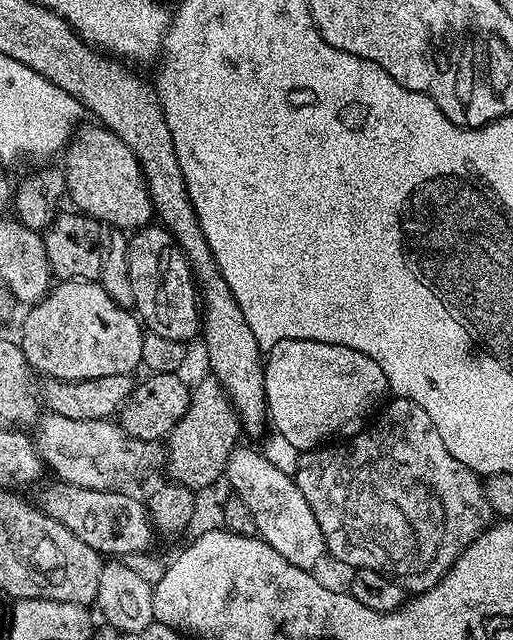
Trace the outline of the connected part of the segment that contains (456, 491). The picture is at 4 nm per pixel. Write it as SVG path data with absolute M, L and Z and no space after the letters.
M394 397L392 401L360 434L340 444L304 451L298 457L301 459L295 477L299 492L307 496L307 504L311 504L315 520L319 520L330 555L346 562L349 568L371 568L397 582L406 592L422 594L439 584L457 557L491 525L495 515L487 504L482 479L447 452L447 444L443 444L439 428L431 424L431 416L406 398Z

